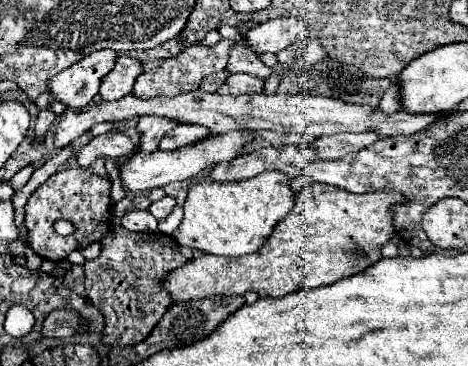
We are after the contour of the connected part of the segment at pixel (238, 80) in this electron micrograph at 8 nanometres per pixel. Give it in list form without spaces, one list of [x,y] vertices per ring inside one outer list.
[[[232,74],[226,78],[226,82],[218,88],[218,94],[262,94],[264,92],[264,80],[252,74]]]

